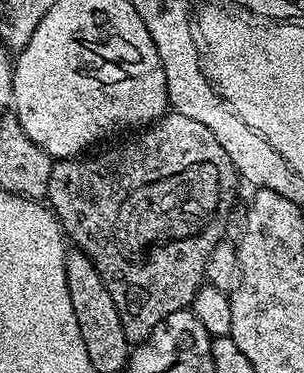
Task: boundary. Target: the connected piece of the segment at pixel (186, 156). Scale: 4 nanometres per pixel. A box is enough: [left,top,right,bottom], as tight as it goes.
[45,110,241,345]

